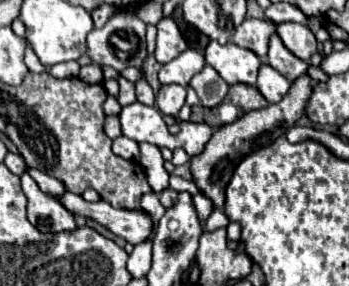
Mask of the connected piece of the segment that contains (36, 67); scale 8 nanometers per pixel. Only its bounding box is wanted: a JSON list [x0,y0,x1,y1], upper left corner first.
[26,45,46,73]

